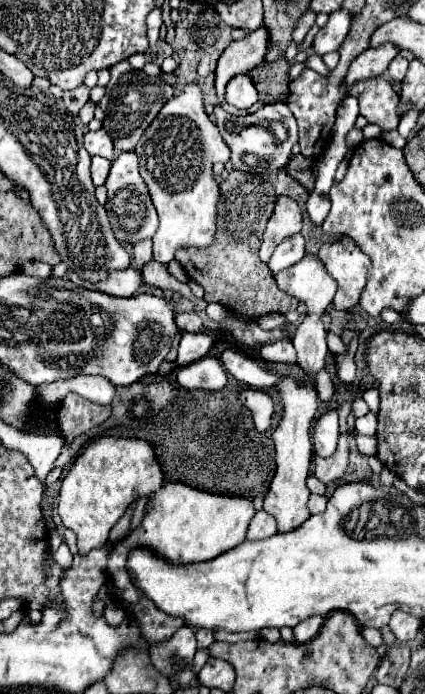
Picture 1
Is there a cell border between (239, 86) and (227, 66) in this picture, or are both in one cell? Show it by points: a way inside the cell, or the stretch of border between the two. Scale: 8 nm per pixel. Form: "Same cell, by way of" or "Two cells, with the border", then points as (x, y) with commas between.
Two cells, with the border (225, 101), (226, 85), (228, 85), (230, 79), (232, 79), (232, 77), (235, 77), (236, 75), (247, 72)

